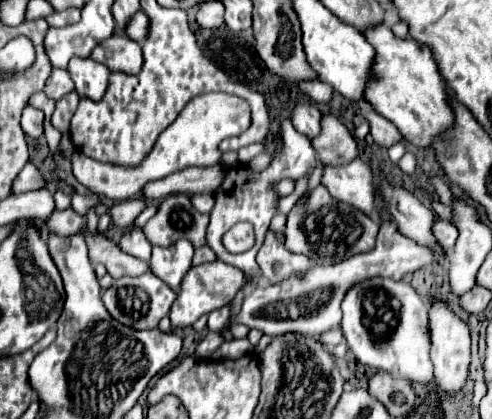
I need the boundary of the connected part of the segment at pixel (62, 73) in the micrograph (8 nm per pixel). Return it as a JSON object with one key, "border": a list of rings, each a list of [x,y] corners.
{"border":[[[52,68],[52,74],[44,86],[44,94],[52,100],[60,100],[62,96],[66,96],[72,90],[74,90],[74,82],[70,80],[68,72],[62,68]]]}

